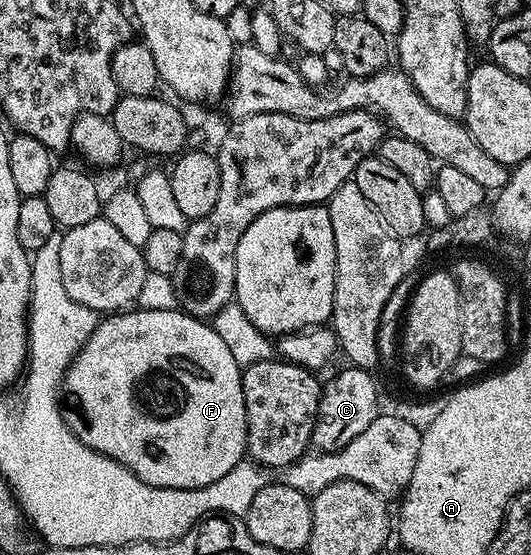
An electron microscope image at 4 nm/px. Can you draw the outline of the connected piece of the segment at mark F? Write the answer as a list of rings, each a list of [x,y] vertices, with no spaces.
[[[126,309],[121,313],[110,313],[99,322],[98,328],[88,337],[88,341],[74,355],[66,375],[62,378],[60,388],[60,406],[62,419],[68,429],[84,445],[91,447],[96,453],[115,459],[124,465],[140,481],[153,487],[167,487],[168,489],[200,489],[212,487],[224,473],[230,472],[237,463],[243,462],[246,455],[246,438],[248,437],[248,421],[246,420],[246,406],[244,405],[244,389],[242,388],[242,368],[236,357],[232,357],[232,349],[224,345],[220,333],[209,322],[188,315],[181,309],[167,309],[165,311],[143,311],[141,309]]]

